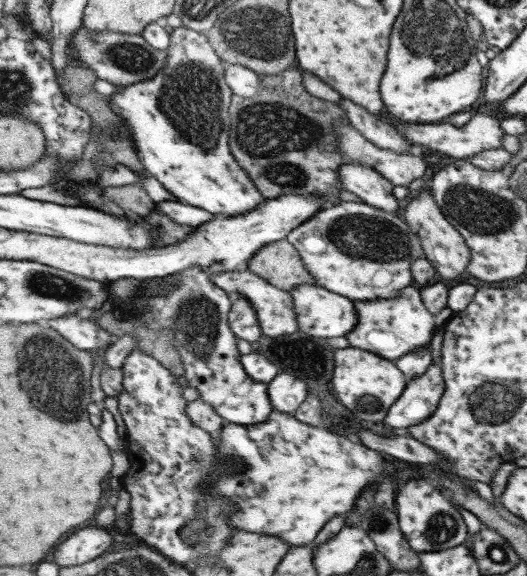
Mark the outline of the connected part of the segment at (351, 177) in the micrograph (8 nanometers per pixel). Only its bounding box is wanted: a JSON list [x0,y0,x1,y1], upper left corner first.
[340,163,400,214]

